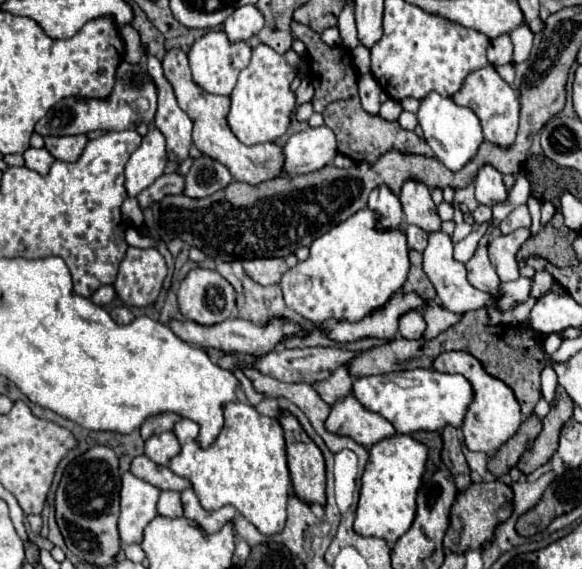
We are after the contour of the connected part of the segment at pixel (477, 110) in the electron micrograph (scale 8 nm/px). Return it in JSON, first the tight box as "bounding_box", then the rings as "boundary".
{"bounding_box":[453,65,519,149],"boundary":[[[489,65],[485,69],[479,69],[475,73],[471,73],[461,91],[453,95],[453,101],[457,105],[463,105],[463,107],[469,107],[473,109],[473,113],[479,117],[481,121],[481,127],[483,127],[483,133],[485,133],[485,139],[497,147],[503,147],[503,149],[509,149],[513,143],[515,143],[515,135],[517,135],[517,125],[519,125],[519,97],[517,93],[497,75],[497,71]]]}

